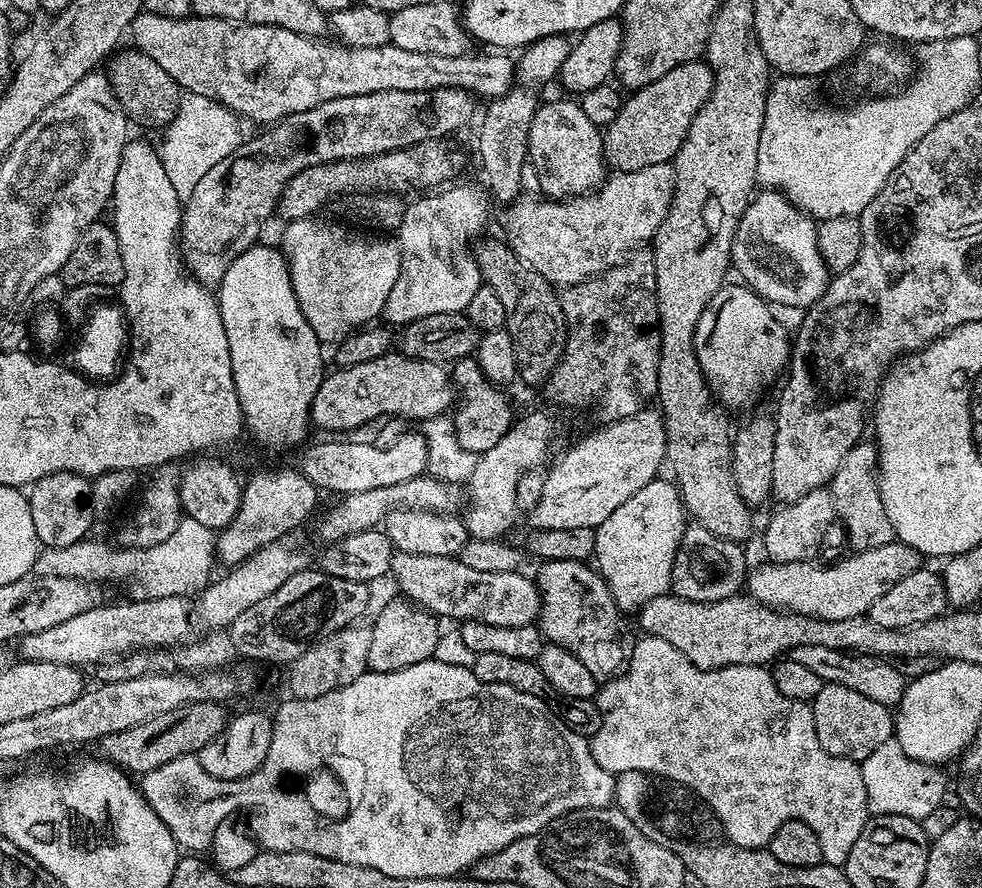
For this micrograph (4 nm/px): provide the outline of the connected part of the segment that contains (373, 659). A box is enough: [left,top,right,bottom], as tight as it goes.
[366,599,442,672]

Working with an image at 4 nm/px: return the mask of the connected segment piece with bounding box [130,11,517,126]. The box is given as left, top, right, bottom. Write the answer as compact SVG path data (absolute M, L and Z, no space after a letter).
M141 11L140 15L135 16L132 20L130 40L131 36L133 42L136 43L133 45L150 58L154 58L154 62L158 62L158 66L162 66L162 70L166 70L166 74L170 74L170 78L174 78L174 82L179 84L184 92L202 94L206 98L216 100L245 121L253 120L254 123L260 124L256 126L271 126L277 120L286 118L290 114L305 112L322 102L330 102L334 98L361 96L362 94L381 92L382 90L406 90L407 92L410 90L422 90L423 92L429 92L439 88L457 88L458 90L466 90L477 98L485 96L484 100L489 102L497 100L511 91L514 87L514 81L517 79L517 67L514 65L513 57L508 57L511 55L505 54L500 50L480 50L484 52L478 53L477 56L472 56L473 54L443 56L442 54L417 54L414 50L402 50L402 46L394 46L390 42L377 48L350 48L339 42L333 42L331 39L328 41L328 38L303 36L294 30L286 30L273 24L249 24L234 20L219 20L217 16L198 16L193 14L186 18L162 18L162 14L150 14L149 12Z

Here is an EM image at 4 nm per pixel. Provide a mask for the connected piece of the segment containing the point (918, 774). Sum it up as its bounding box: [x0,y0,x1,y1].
[859,738,948,822]

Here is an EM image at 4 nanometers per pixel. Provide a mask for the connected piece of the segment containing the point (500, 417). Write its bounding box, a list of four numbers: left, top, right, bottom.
[450,355,514,454]

